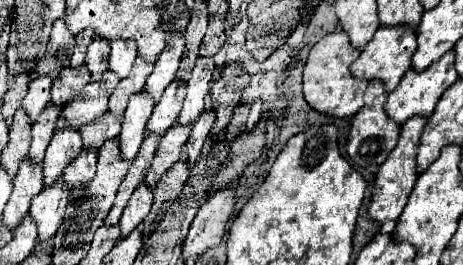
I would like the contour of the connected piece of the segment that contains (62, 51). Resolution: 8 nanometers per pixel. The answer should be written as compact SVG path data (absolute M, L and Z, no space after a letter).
M63 18L55 20L53 30L51 30L51 38L47 42L47 56L43 56L37 64L37 72L45 72L49 74L53 80L55 76L59 76L61 70L69 68L69 58L75 46L75 36L69 32L67 24Z

